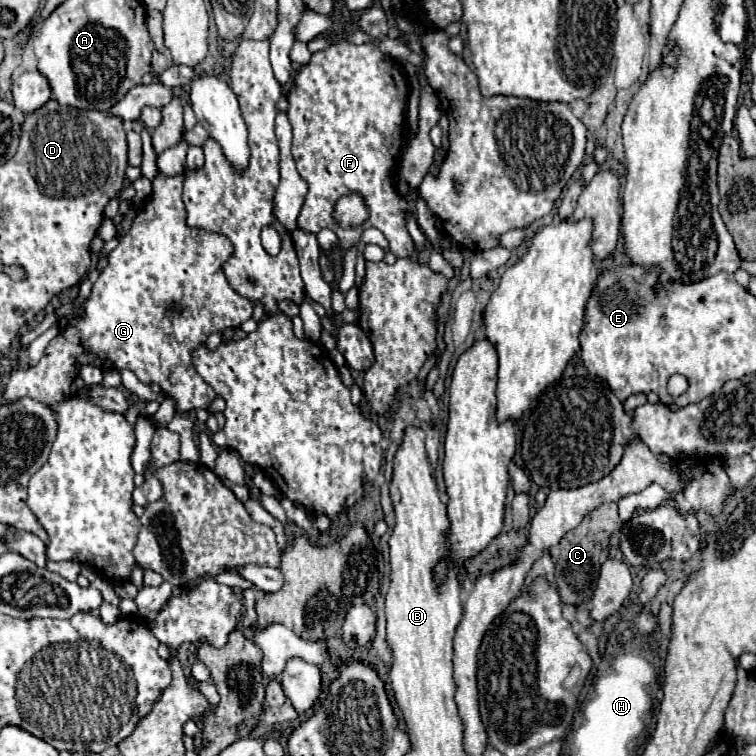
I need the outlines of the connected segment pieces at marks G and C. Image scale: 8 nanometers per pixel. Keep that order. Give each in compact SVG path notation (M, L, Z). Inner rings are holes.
M157 174L157 178L153 180L153 194L151 194L151 200L137 212L131 230L119 240L117 248L109 254L109 262L107 262L107 266L103 268L99 280L95 282L93 292L91 292L89 300L87 300L85 306L83 306L83 314L81 314L81 316L69 316L69 326L67 326L65 330L61 330L57 338L51 340L51 344L47 346L43 358L39 360L39 364L37 364L35 368L27 368L27 370L19 370L19 372L13 370L13 372L11 372L9 382L7 382L7 388L5 388L5 402L15 402L15 400L19 400L19 398L23 398L23 396L29 396L29 398L39 400L39 402L45 402L45 404L55 404L55 402L63 400L63 396L69 396L71 380L79 374L79 368L81 368L83 364L95 364L95 366L105 368L105 370L107 370L107 368L115 368L115 370L127 368L127 370L131 370L131 372L135 372L135 376L137 376L141 382L145 382L145 384L157 384L157 386L161 386L161 390L163 390L165 394L169 394L169 396L175 398L177 413L166 427L168 430L180 434L180 460L199 463L199 451L193 441L194 424L190 419L181 417L180 412L191 412L191 410L197 410L197 408L205 408L205 410L207 410L207 408L211 406L211 402L215 400L217 394L215 394L215 390L213 390L209 384L205 384L205 380L195 372L195 368L193 368L193 364L191 364L191 352L193 352L195 348L203 346L203 344L207 342L207 336L209 336L209 334L213 334L213 332L223 332L223 330L229 328L229 326L241 326L247 318L251 318L253 308L251 308L251 304L249 304L247 298L243 298L241 294L237 294L237 292L229 286L229 282L227 282L227 278L225 278L225 274L223 274L223 262L225 262L225 260L231 256L231 252L233 252L231 242L229 242L225 236L211 236L211 232L197 232L197 230L195 230L195 234L193 234L193 230L187 228L187 222L185 222L185 208L183 208L183 200L181 200L181 190L183 190L183 174L179 174L179 176L175 176L175 178L165 176L165 174Z
M609 502L609 504L601 504L599 508L595 508L593 512L589 512L583 522L569 530L561 542L557 546L553 546L551 558L555 562L555 584L557 590L561 594L561 600L569 606L589 606L593 590L597 586L599 580L599 568L601 568L601 558L603 558L603 550L611 538L611 534L615 530L619 530L623 526L619 512L617 512L617 504Z

